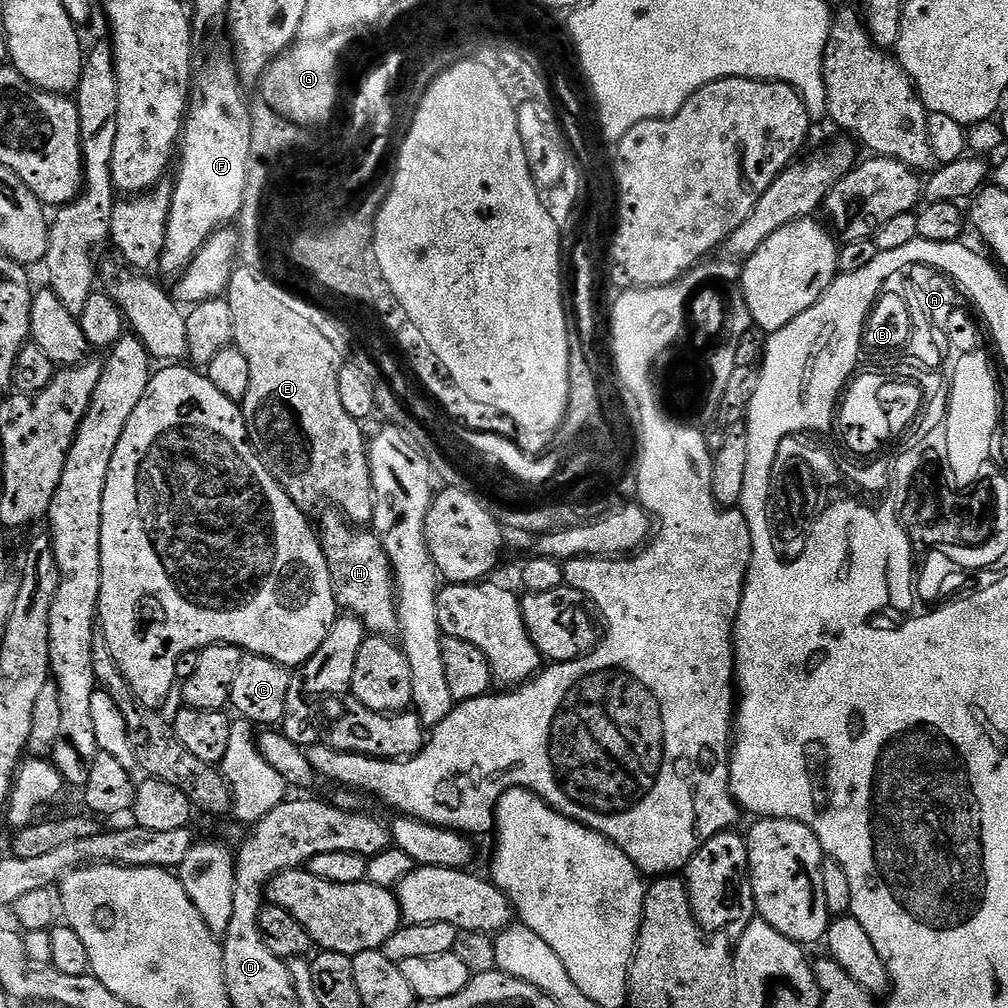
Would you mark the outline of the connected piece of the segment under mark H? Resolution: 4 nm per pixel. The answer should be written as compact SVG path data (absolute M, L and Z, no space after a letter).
M328 510L318 520L318 535L330 566L336 603L345 613L357 616L369 633L391 637L400 627L397 612L397 584L391 561L375 531L353 526L339 510Z

